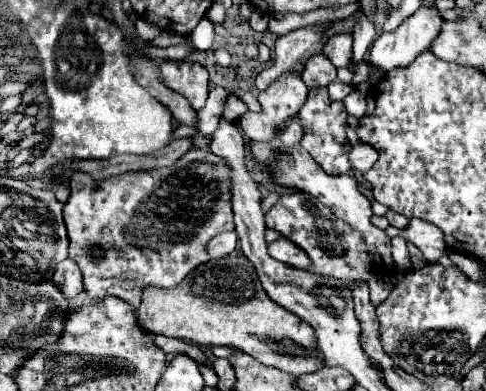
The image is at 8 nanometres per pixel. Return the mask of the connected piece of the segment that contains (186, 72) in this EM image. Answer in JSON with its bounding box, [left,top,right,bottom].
[159,61,209,111]

